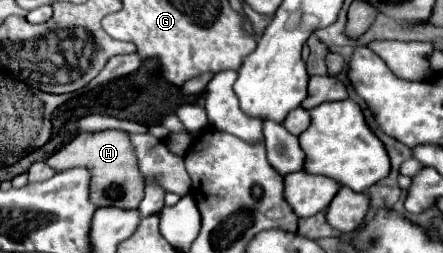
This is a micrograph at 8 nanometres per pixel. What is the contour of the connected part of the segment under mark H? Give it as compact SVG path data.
M102 130L102 132L80 132L70 144L62 150L54 152L48 160L56 172L84 166L92 172L90 180L90 194L96 206L118 206L118 208L136 208L144 198L144 184L146 178L138 170L138 160L134 146L130 142L130 134L122 130Z

